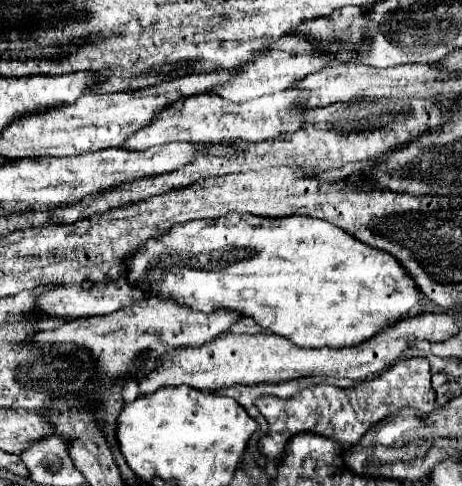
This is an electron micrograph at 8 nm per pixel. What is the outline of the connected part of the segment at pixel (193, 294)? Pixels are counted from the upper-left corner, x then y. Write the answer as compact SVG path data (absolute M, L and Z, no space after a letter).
M229 213L229 215L219 217L219 219L195 219L195 221L179 223L179 225L173 225L171 231L163 233L163 237L153 237L143 247L129 253L123 259L123 267L127 269L127 273L125 273L127 283L131 287L141 287L143 291L147 291L149 297L173 299L173 301L177 301L181 305L187 305L193 311L201 311L201 313L211 313L211 311L217 311L217 309L235 311L235 313L241 313L243 317L253 319L265 331L275 333L275 335L283 335L283 337L287 337L289 341L293 341L295 345L301 345L301 347L335 347L335 349L341 349L341 347L359 345L359 343L375 337L375 333L379 333L383 327L401 319L411 307L415 307L419 303L419 291L417 291L415 281L405 273L405 269L399 265L399 261L395 257L391 257L385 251L373 249L373 247L357 241L355 237L351 237L349 233L345 233L343 229L339 229L339 227L327 223L327 221L301 217L301 215L259 217L259 215Z

